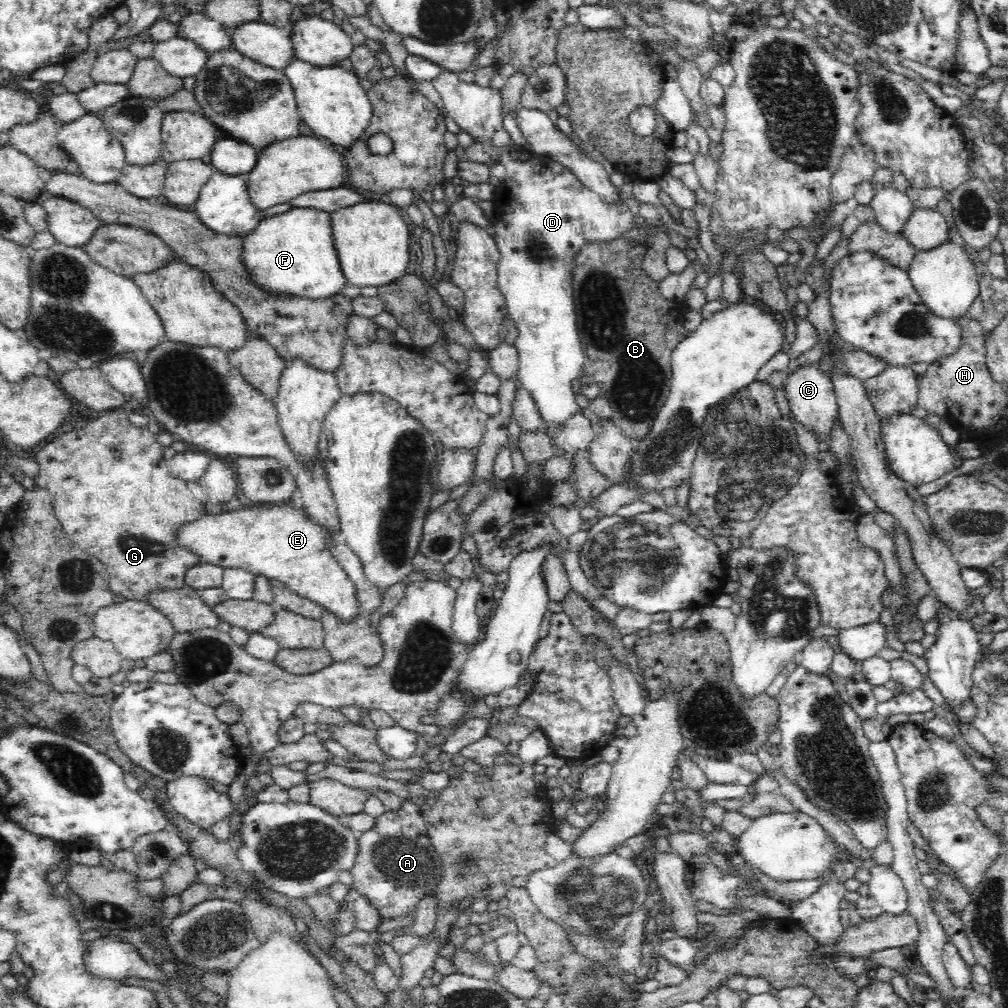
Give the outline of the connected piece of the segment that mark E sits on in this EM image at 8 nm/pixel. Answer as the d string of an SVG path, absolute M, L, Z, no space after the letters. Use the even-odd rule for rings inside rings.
M282 502L283 505L271 505L270 508L264 508L262 506L253 506L250 508L249 506L244 506L234 511L224 511L221 514L204 514L202 518L191 520L190 522L184 522L178 527L175 528L175 540L178 542L178 546L181 546L183 550L187 550L187 552L194 553L194 556L198 556L199 562L208 563L211 565L216 565L222 567L223 569L244 569L248 572L254 573L258 576L268 577L270 580L276 579L280 582L286 584L286 586L295 593L298 593L300 597L306 598L306 600L314 601L314 604L320 606L323 610L327 610L330 612L332 616L334 616L335 620L338 620L339 624L352 624L352 622L356 622L356 618L358 614L360 614L360 603L357 601L357 587L355 584L349 579L347 572L342 569L340 563L336 561L336 557L332 555L332 551L328 549L328 545L326 542L330 540L330 537L327 532L323 532L322 527L308 515L308 513L303 512L303 507L298 508L294 504L286 504Z

